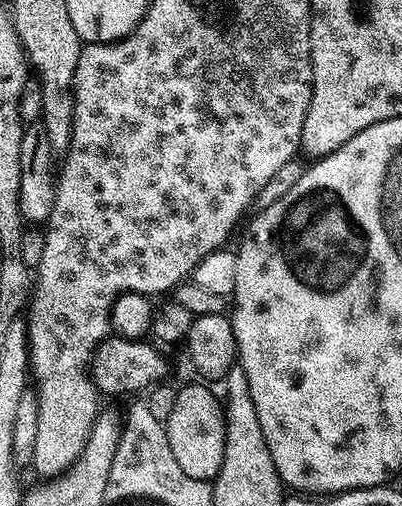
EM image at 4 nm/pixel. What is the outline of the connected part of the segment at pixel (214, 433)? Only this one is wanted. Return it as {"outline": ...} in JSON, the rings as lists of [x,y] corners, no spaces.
{"outline":[[[195,383],[179,385],[176,388],[174,407],[170,409],[170,418],[166,421],[168,441],[170,442],[170,450],[174,450],[174,458],[178,462],[178,466],[182,468],[183,473],[190,475],[192,478],[211,482],[216,479],[218,470],[224,461],[224,443],[226,442],[224,406],[221,397],[219,395],[215,396],[208,389],[211,387],[207,383]]]}

